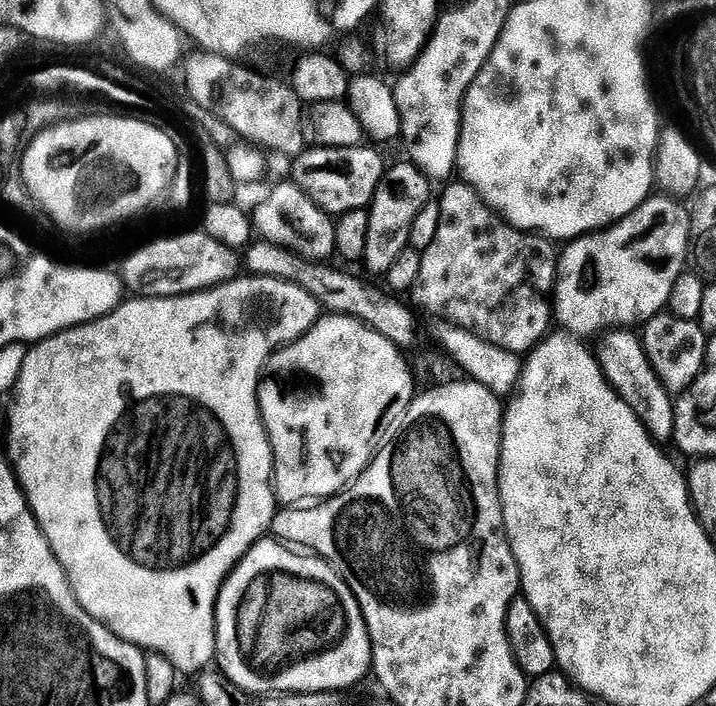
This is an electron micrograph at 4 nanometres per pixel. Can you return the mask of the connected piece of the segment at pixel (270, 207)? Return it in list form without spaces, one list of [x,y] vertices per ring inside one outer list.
[[[296,183],[280,184],[254,211],[254,228],[261,241],[268,241],[294,255],[302,256],[313,262],[328,262],[333,259],[336,250],[336,220],[325,213],[302,191]]]

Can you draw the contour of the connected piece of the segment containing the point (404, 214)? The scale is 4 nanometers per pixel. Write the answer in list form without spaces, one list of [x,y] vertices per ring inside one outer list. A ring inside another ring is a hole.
[[[411,162],[396,164],[387,169],[378,190],[374,194],[368,208],[369,229],[366,230],[366,250],[362,267],[372,276],[387,277],[390,266],[404,248],[409,247],[410,226],[414,226],[414,218],[418,218],[418,210],[433,199],[433,181],[427,180]]]

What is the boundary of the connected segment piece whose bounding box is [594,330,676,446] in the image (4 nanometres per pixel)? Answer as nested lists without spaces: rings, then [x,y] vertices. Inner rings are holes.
[[[609,330],[603,333],[598,340],[600,345],[595,345],[594,355],[610,387],[617,392],[622,402],[626,402],[626,406],[630,406],[652,439],[664,446],[667,440],[669,443],[674,437],[674,396],[662,386],[658,374],[654,374],[646,358],[644,341],[634,333],[632,330]]]

